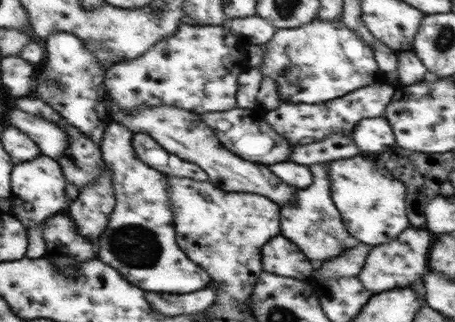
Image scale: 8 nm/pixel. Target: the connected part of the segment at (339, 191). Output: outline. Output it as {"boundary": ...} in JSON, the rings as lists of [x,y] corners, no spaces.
{"boundary":[[[353,156],[333,160],[327,170],[331,182],[331,196],[334,206],[339,209],[345,229],[360,243],[371,248],[391,242],[397,234],[410,227],[405,213],[405,184],[393,178],[387,170],[371,164],[367,156]]]}

